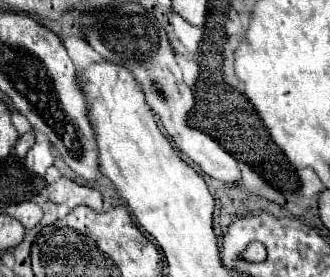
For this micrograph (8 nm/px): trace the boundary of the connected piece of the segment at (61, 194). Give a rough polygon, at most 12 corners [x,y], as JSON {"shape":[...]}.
{"shape":[[71,179],[49,185],[49,199],[69,209],[87,205],[103,209],[97,189],[77,185]]}

